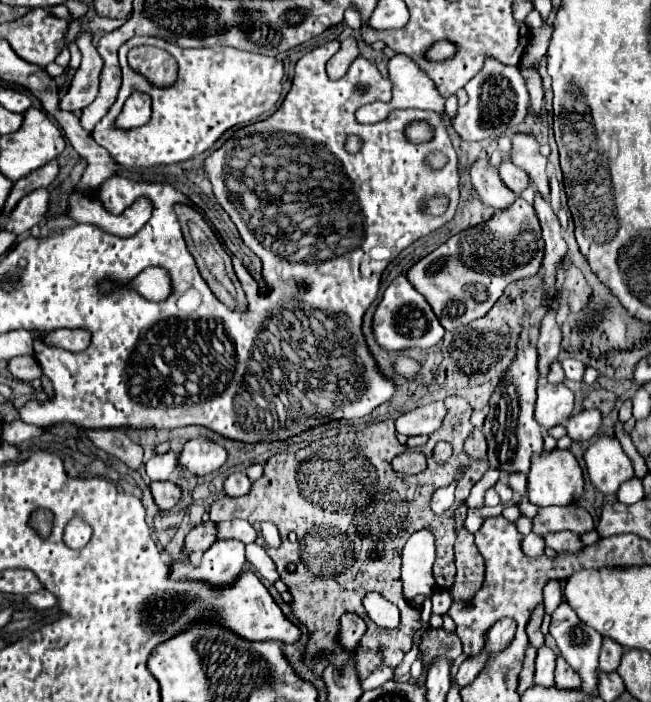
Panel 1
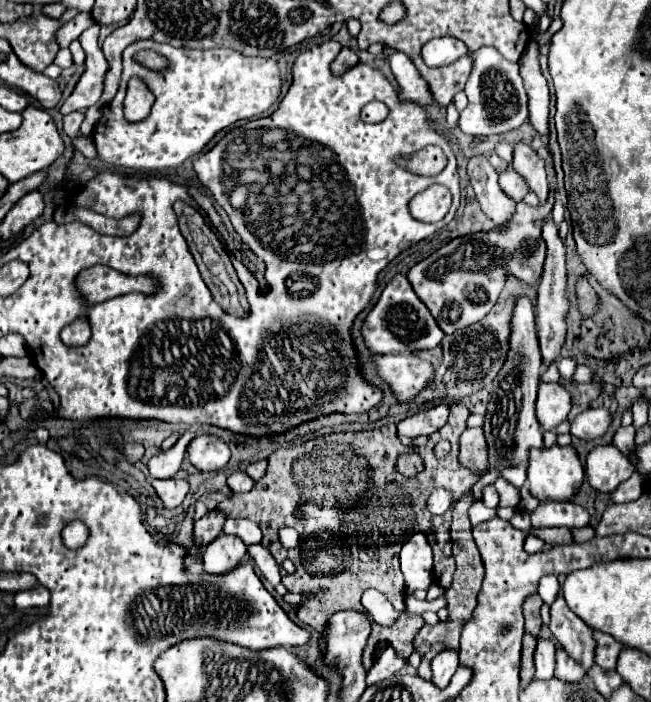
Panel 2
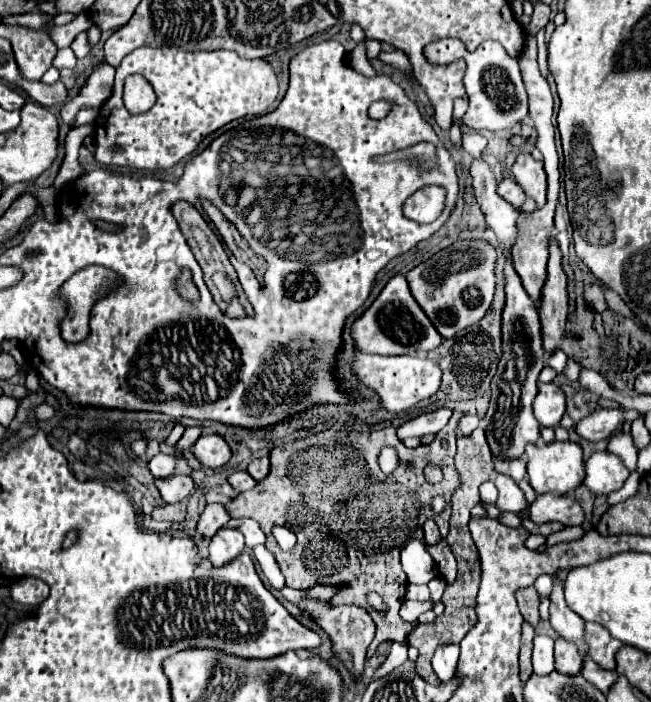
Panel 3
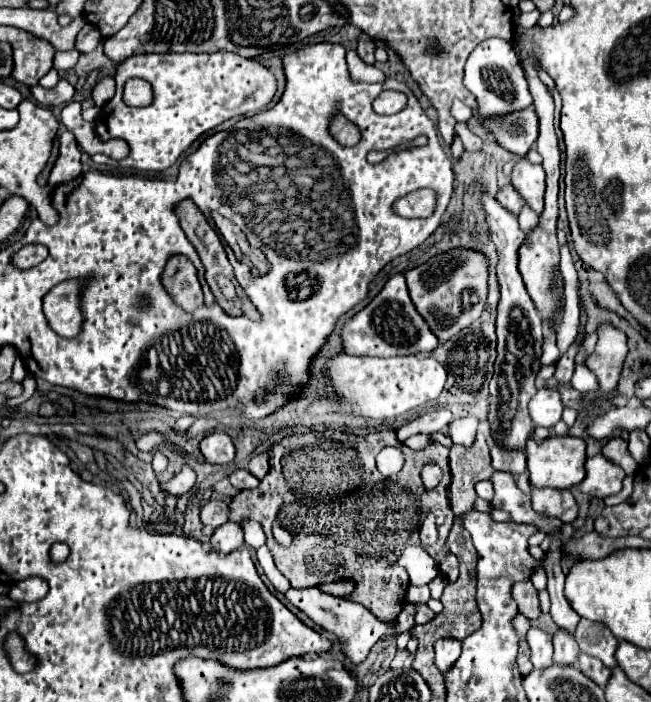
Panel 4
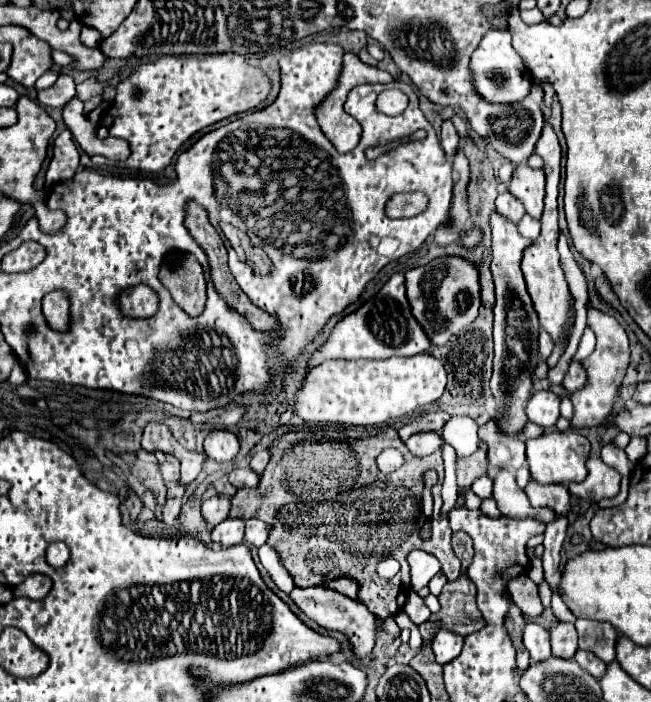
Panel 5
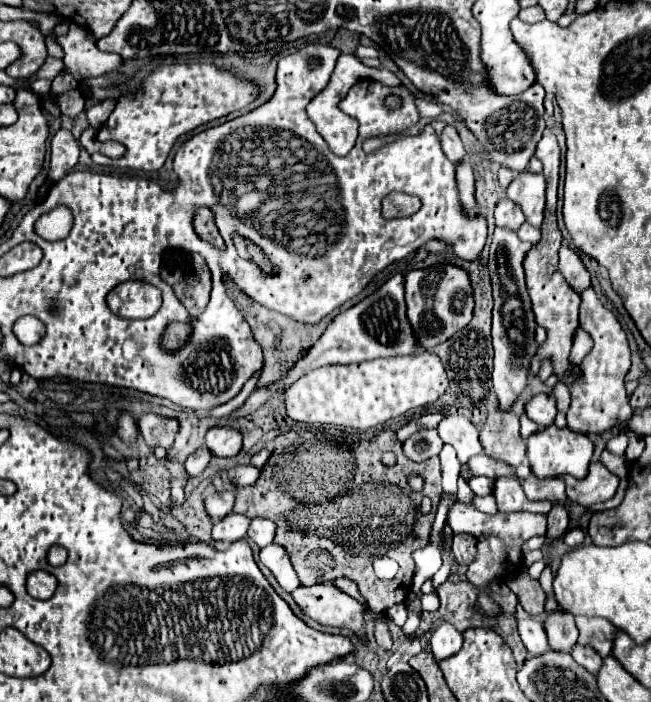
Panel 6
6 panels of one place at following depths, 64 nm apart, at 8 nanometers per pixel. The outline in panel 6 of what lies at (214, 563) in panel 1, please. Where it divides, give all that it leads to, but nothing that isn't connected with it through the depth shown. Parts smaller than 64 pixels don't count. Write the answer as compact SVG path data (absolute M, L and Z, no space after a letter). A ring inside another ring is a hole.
M228 514L224 520L216 522L212 528L212 538L214 540L222 540L222 542L236 542L246 538L246 530L248 530L250 518L240 516L240 514Z

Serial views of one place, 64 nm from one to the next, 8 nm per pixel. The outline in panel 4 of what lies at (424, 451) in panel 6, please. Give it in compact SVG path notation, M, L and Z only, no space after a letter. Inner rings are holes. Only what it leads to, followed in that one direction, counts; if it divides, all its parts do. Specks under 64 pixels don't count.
M416 434L416 436L410 436L404 444L406 444L408 448L412 448L412 450L424 450L430 442L432 442L432 440L430 440L426 434Z

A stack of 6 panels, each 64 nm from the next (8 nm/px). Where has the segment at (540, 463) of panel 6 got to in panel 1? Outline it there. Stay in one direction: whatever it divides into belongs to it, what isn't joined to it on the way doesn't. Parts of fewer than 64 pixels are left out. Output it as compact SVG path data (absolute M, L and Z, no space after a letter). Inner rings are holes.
M556 448L552 452L542 452L540 456L536 456L536 460L532 460L532 468L528 474L528 498L534 506L544 508L544 506L574 504L582 498L582 492L584 492L582 468L578 466L570 450Z

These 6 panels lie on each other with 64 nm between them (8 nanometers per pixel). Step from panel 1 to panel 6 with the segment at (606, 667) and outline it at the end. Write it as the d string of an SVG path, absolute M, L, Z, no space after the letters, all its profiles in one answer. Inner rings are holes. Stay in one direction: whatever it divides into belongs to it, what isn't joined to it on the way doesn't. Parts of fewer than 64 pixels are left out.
M576 616L576 626L580 630L578 644L594 648L602 658L612 654L612 642L616 636L616 628L612 628L612 624L608 624L608 620Z

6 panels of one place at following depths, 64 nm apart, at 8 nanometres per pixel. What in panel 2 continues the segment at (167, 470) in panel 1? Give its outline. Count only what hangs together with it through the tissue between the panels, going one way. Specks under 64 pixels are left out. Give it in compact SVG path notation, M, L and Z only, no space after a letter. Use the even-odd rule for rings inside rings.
M186 432L184 436L180 436L180 440L166 452L158 452L156 456L152 456L148 460L148 472L152 478L162 478L162 480L168 480L168 478L174 478L176 472L180 470L180 464L184 460L184 452L186 452L186 446L188 442L192 440L194 436L190 432Z

